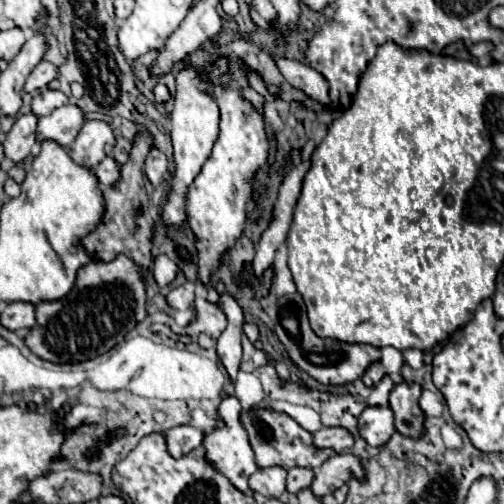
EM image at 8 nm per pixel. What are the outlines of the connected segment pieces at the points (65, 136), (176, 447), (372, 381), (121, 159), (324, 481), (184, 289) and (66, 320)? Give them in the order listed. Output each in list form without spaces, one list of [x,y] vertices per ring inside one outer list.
[[[68,103],[64,107],[58,107],[56,111],[52,111],[52,115],[38,119],[38,141],[54,139],[62,147],[70,147],[84,121],[84,111],[78,105]]]
[[[192,425],[174,427],[166,433],[168,453],[178,459],[178,457],[190,453],[192,449],[196,449],[198,445],[202,445],[202,439],[204,439],[204,433]]]
[[[376,361],[376,363],[372,363],[372,365],[366,369],[366,373],[362,375],[362,381],[364,381],[368,387],[372,387],[372,385],[376,385],[384,375],[386,375],[386,369],[382,367],[380,361]]]
[[[118,137],[118,143],[116,143],[114,151],[112,151],[112,157],[116,159],[118,165],[124,165],[128,161],[130,149],[132,149],[132,143],[128,139],[124,139],[124,137]]]
[[[340,453],[340,455],[330,457],[316,471],[316,477],[314,477],[310,489],[316,497],[322,497],[326,493],[336,491],[338,487],[348,483],[352,477],[358,481],[364,481],[364,467],[362,467],[360,459],[354,457],[352,453]]]
[[[186,281],[182,283],[180,287],[174,287],[168,295],[168,305],[174,307],[174,309],[188,309],[192,303],[194,303],[194,283],[192,281]]]
[[[120,253],[114,261],[108,263],[90,261],[88,265],[80,267],[76,283],[64,299],[52,303],[38,303],[36,325],[26,335],[26,345],[40,359],[52,363],[80,363],[86,359],[94,359],[102,353],[108,353],[114,345],[118,345],[126,337],[130,329],[134,329],[140,321],[144,321],[144,317],[146,317],[146,285],[142,279],[142,271],[140,267],[136,267],[136,263],[132,263],[130,257]]]

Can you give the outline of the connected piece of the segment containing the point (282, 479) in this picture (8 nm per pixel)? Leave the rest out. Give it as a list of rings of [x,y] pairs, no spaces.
[[[282,467],[258,469],[250,477],[250,489],[266,497],[278,497],[286,489],[286,469]]]

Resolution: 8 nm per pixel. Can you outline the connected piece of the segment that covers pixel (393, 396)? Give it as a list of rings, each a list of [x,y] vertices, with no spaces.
[[[398,383],[390,391],[390,409],[394,411],[394,425],[402,435],[418,437],[422,433],[424,413],[418,405],[422,387],[418,383]]]

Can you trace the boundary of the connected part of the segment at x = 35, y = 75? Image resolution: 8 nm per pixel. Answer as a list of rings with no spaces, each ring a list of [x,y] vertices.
[[[40,61],[34,67],[34,71],[28,75],[28,79],[24,83],[24,91],[26,93],[34,93],[34,91],[46,87],[56,77],[58,77],[58,69],[52,63],[48,63],[48,61]]]

